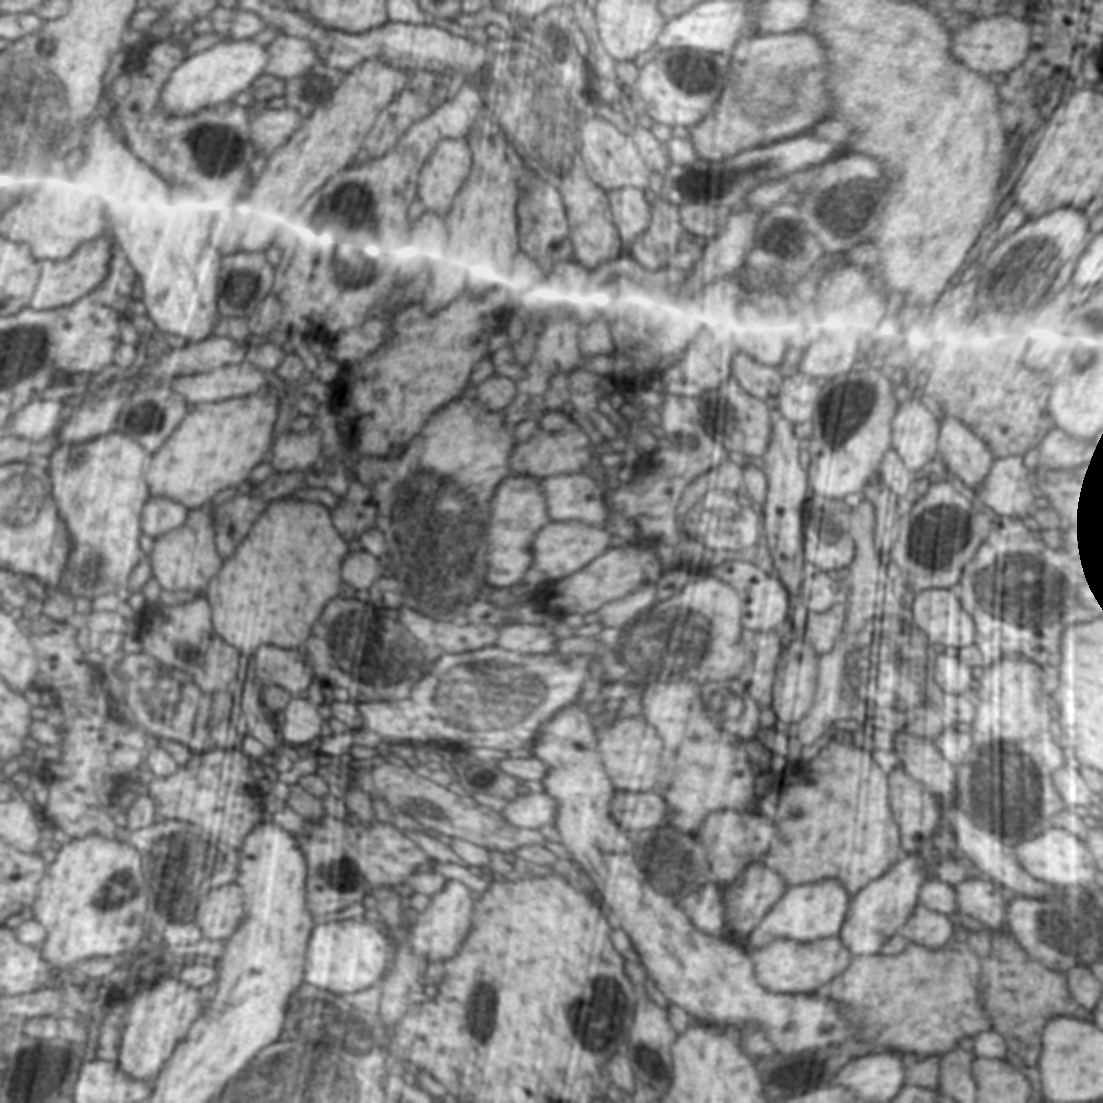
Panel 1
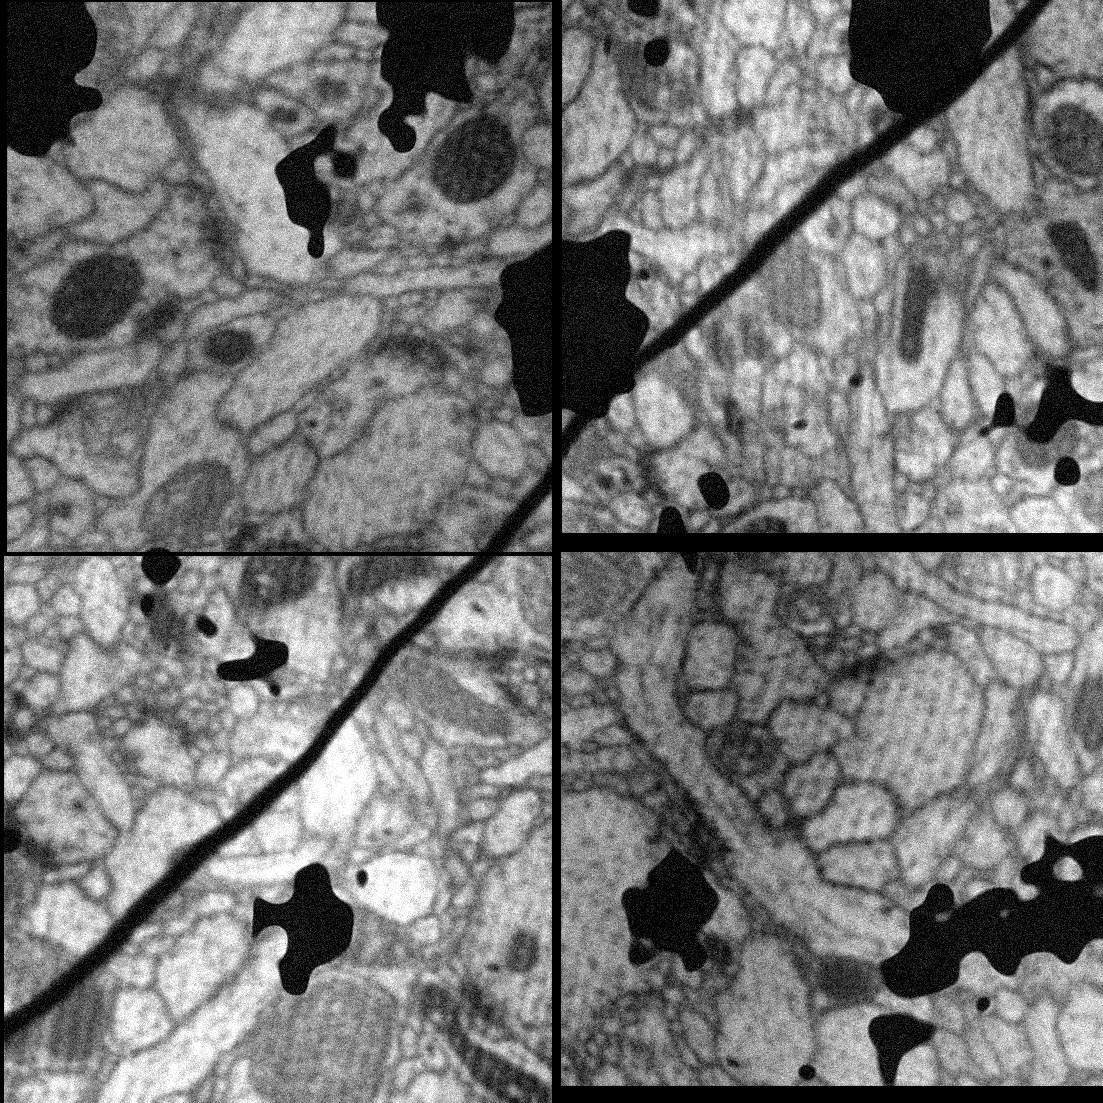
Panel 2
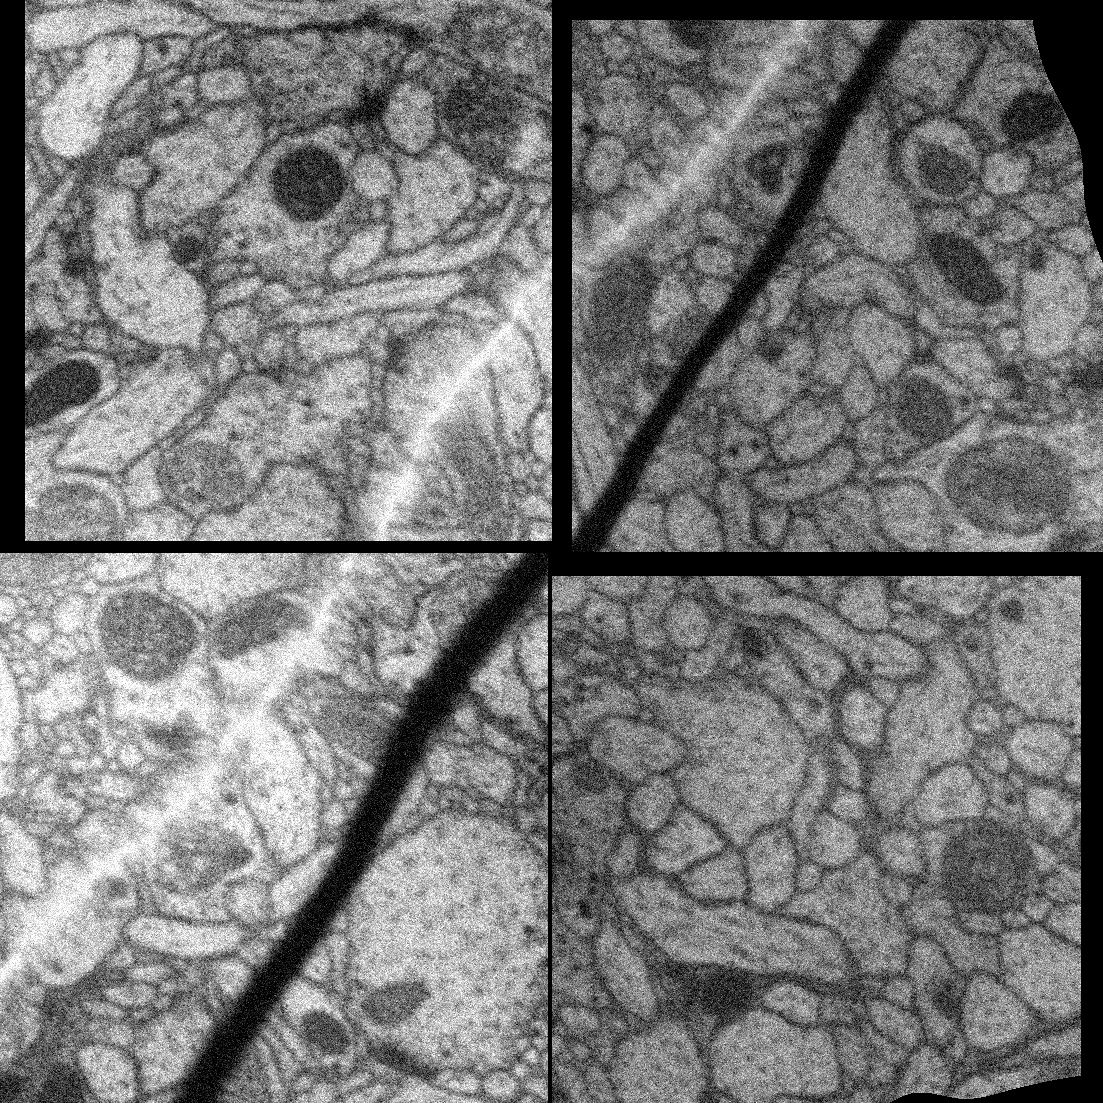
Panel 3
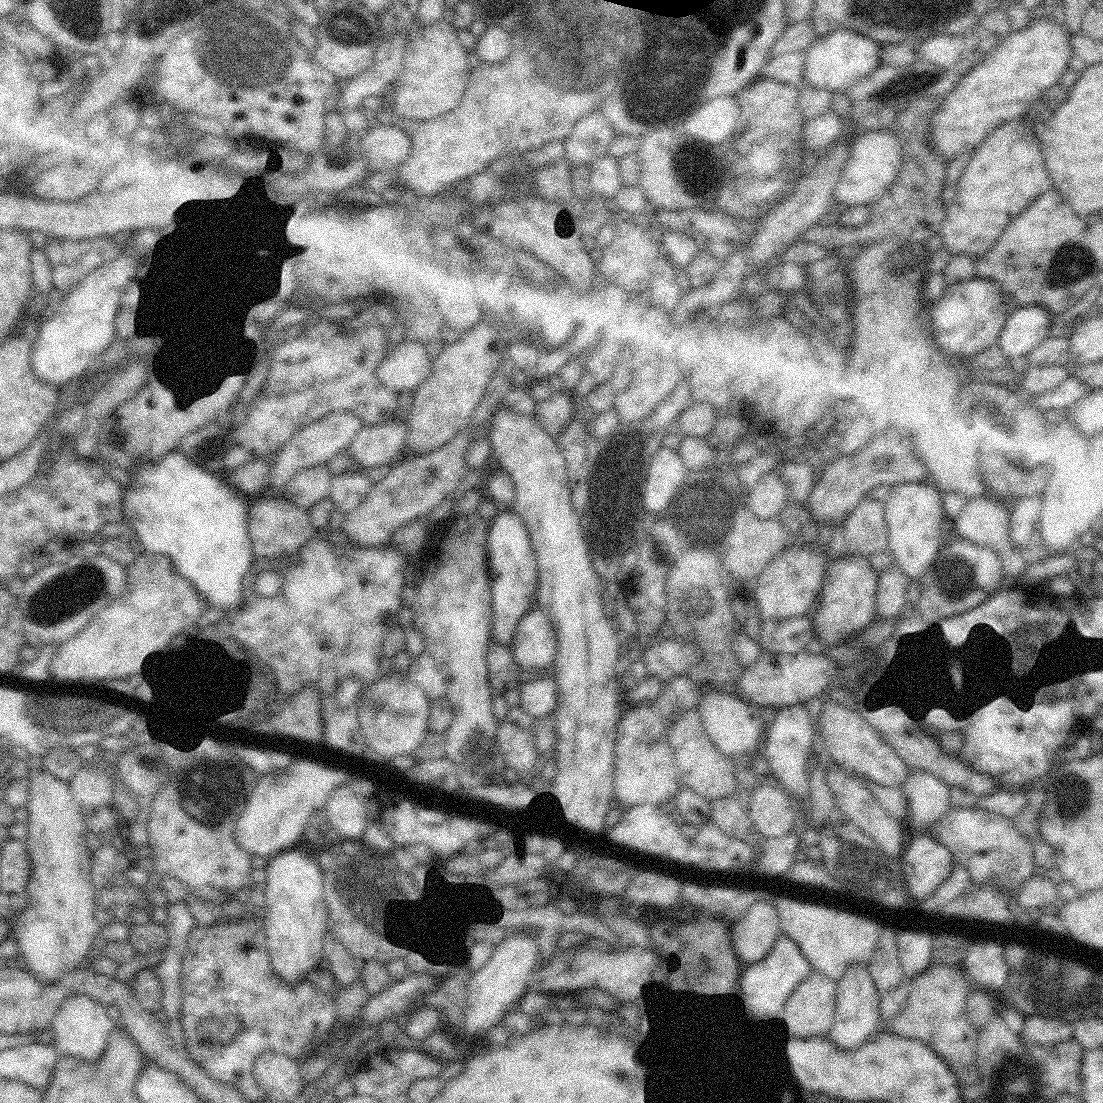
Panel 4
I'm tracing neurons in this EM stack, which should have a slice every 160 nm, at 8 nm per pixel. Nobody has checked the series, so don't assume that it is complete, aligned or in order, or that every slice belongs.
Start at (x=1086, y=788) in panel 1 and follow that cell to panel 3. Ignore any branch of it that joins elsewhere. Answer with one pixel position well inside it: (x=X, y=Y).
(x=985, y=718)

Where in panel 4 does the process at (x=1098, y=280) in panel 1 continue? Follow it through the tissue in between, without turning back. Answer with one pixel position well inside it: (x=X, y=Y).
(x=1026, y=329)

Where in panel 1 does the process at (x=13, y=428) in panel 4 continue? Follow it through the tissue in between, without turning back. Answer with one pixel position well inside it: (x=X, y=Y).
(x=59, y=219)

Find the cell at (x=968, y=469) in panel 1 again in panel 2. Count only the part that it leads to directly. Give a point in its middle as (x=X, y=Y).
(x=1042, y=320)

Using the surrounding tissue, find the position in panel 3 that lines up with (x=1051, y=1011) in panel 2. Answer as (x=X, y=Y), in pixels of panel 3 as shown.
(x=936, y=982)

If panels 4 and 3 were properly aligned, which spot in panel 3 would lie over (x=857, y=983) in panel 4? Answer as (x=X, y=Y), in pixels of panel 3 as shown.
(x=766, y=870)

